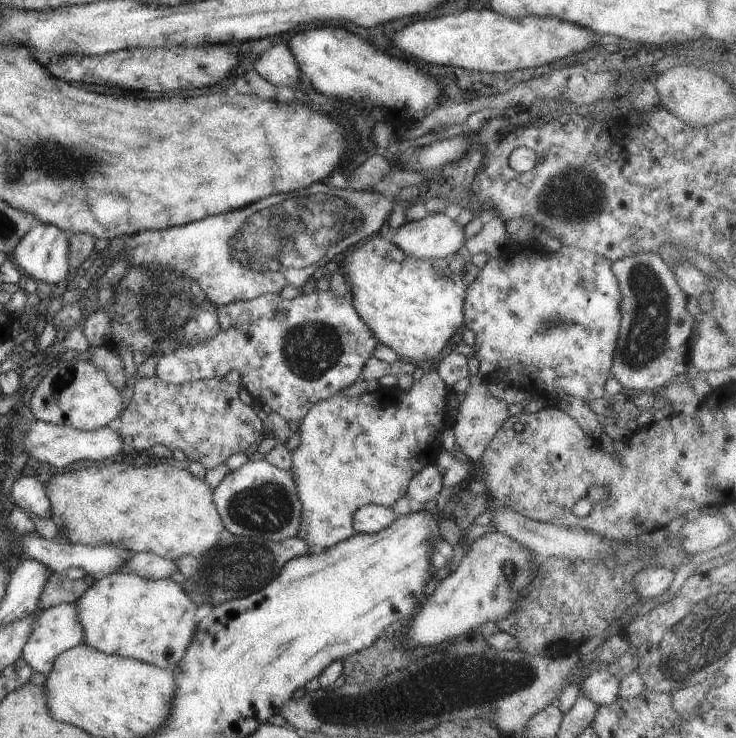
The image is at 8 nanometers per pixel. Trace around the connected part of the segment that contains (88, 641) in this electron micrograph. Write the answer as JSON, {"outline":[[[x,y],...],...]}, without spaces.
{"outline":[[[121,571],[95,579],[73,603],[83,628],[83,644],[108,655],[119,655],[173,670],[196,624],[193,604],[180,584],[171,579],[145,580],[137,574]]]}

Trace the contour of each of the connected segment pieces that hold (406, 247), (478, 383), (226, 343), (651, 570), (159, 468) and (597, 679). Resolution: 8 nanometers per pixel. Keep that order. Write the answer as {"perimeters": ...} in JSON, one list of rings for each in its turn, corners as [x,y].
{"perimeters":[[[[437,213],[426,215],[419,221],[407,221],[395,230],[393,237],[389,241],[395,248],[405,252],[411,258],[443,258],[462,250],[463,247],[463,228],[453,222],[445,214]]],[[[479,377],[472,379],[471,382],[466,388],[464,399],[459,403],[451,428],[459,451],[461,450],[469,461],[476,463],[480,460],[485,448],[489,446],[495,432],[499,430],[499,426],[509,416],[509,412],[507,411],[507,403],[485,392],[484,383]]],[[[344,280],[344,286],[347,293],[346,299],[341,298],[341,296],[335,296],[334,298],[330,289],[313,289],[309,294],[298,295],[288,300],[281,298],[278,293],[265,293],[251,300],[237,301],[216,307],[219,332],[207,342],[187,342],[187,344],[183,344],[183,346],[179,346],[179,348],[160,356],[155,360],[154,376],[167,384],[180,385],[201,379],[222,378],[231,369],[237,370],[240,374],[240,386],[247,390],[256,406],[264,404],[269,406],[275,414],[278,414],[283,420],[287,420],[287,422],[300,421],[307,410],[310,409],[310,406],[313,406],[316,402],[327,400],[327,398],[345,388],[347,384],[359,379],[359,372],[361,372],[363,364],[367,362],[367,358],[372,356],[375,345],[378,343],[371,330],[361,322],[355,308],[351,306],[350,286],[347,286],[347,280]]],[[[650,565],[637,572],[631,580],[635,592],[645,599],[652,599],[660,594],[664,594],[671,579],[673,578],[674,571],[667,567],[660,567],[657,565]]],[[[125,460],[88,464],[75,471],[57,473],[43,486],[49,500],[49,512],[57,526],[67,532],[67,543],[89,546],[111,544],[132,553],[151,553],[155,556],[177,560],[185,554],[198,559],[203,552],[219,540],[223,521],[213,502],[213,489],[203,479],[191,476],[185,468],[175,468],[171,464],[159,462],[150,466],[132,466]]],[[[600,668],[582,680],[578,696],[593,702],[595,706],[608,705],[617,698],[617,688],[619,680]]]]}

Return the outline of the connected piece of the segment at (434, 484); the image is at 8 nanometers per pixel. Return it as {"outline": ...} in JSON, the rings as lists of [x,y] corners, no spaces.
{"outline":[[[435,463],[427,464],[408,483],[405,496],[407,496],[411,505],[423,507],[432,503],[432,497],[441,488],[443,488],[443,483],[439,472],[437,472],[437,466],[435,466]]]}

